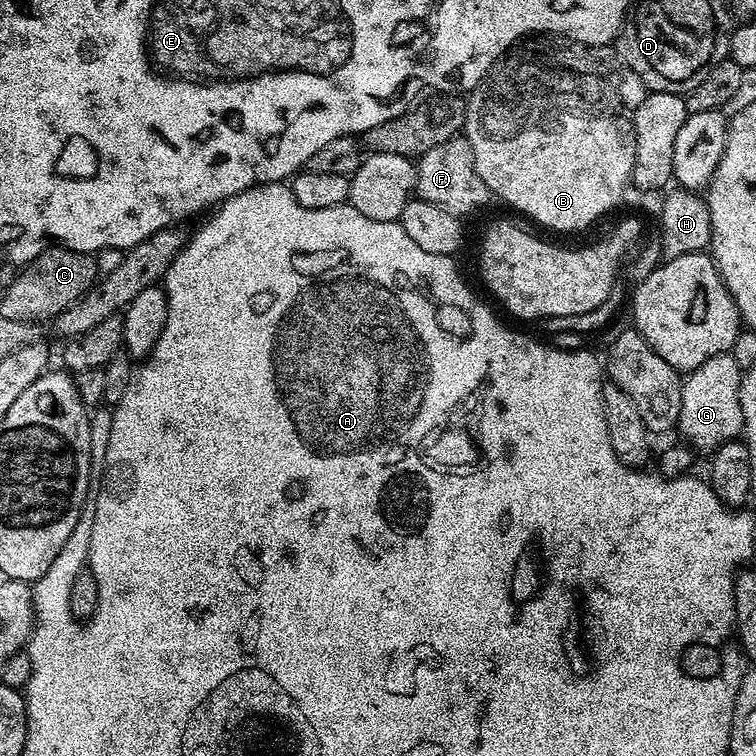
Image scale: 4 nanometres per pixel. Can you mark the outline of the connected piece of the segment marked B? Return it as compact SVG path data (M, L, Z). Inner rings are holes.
M564 37L529 39L527 42L513 47L511 50L505 52L503 56L497 59L496 63L493 64L489 72L486 73L482 79L480 79L478 86L473 88L471 92L467 93L466 103L464 105L464 109L466 110L466 118L464 119L464 130L462 134L468 139L470 144L470 150L472 151L472 158L474 160L474 170L478 170L478 178L482 178L482 182L486 182L489 193L491 193L495 199L497 196L498 199L505 200L510 207L517 208L517 210L520 212L525 212L530 219L537 220L542 227L553 228L553 230L556 232L580 232L583 230L583 228L590 227L591 224L599 218L599 216L606 215L607 212L610 211L611 208L623 198L624 191L626 191L627 188L630 188L630 185L632 184L632 171L634 170L634 158L636 157L636 136L632 132L632 116L624 116L624 108L608 108L608 98L606 98L606 94L600 94L600 92L602 92L602 80L598 80L598 82L596 82L596 78L594 78L594 76L590 74L590 70L588 70L588 64L584 64L584 60L586 60L586 58L582 58L582 56L580 56L580 48L585 48L585 46L586 44L584 43L574 42L573 39L566 39Z

